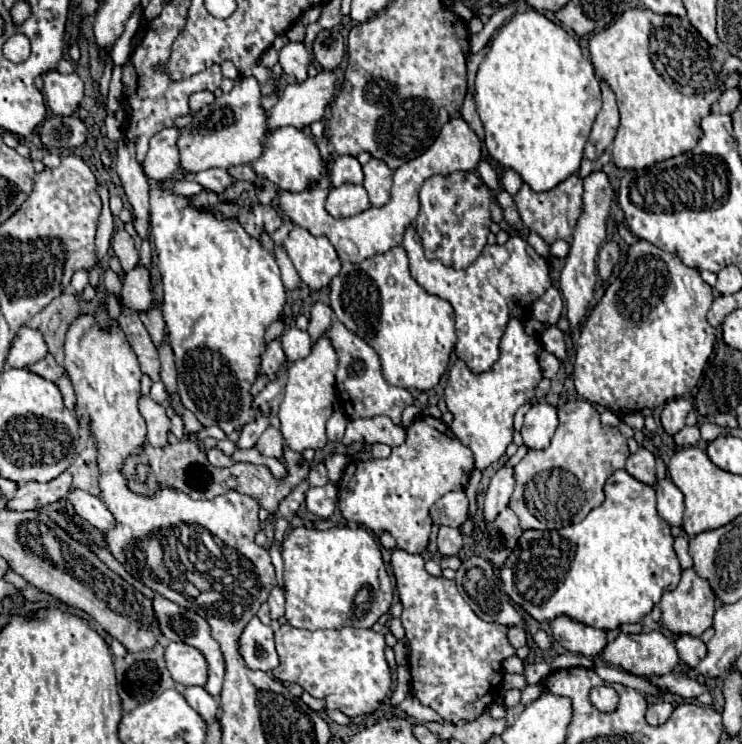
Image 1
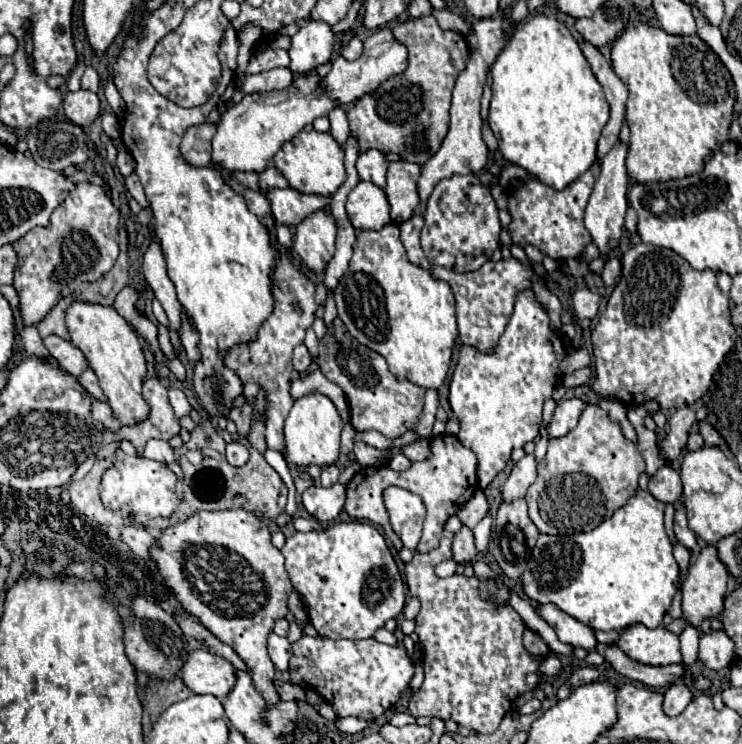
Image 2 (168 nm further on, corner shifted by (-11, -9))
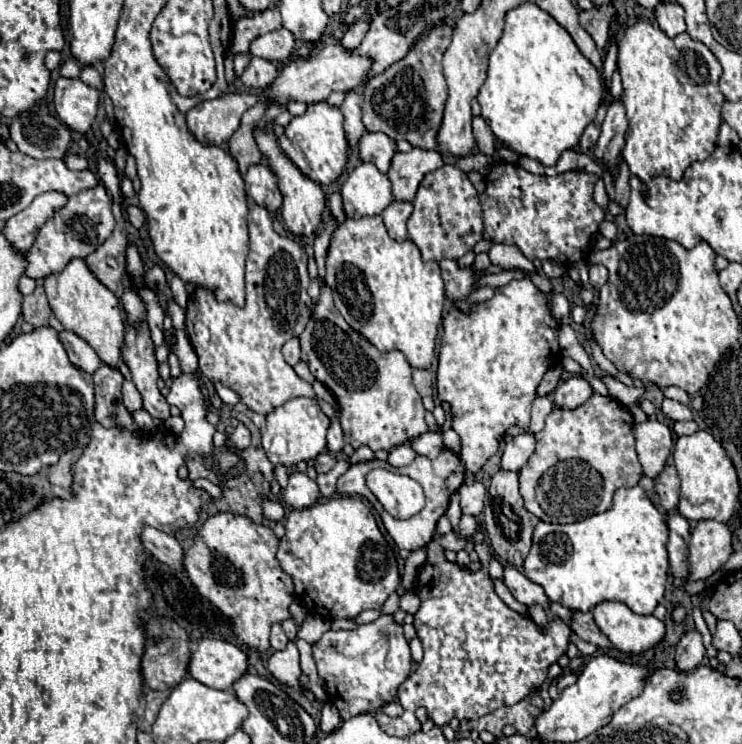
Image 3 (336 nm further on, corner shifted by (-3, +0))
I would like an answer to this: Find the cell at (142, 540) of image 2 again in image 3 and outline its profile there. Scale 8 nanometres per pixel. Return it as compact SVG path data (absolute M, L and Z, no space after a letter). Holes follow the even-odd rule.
M145 526L139 540L147 554L151 554L155 560L173 566L175 570L183 570L183 548L173 536L159 532L157 528Z

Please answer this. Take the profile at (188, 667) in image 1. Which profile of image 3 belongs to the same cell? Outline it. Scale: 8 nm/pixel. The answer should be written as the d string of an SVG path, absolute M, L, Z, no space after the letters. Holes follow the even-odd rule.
M205 638L189 660L189 676L215 690L229 690L231 684L245 674L247 654L223 640Z

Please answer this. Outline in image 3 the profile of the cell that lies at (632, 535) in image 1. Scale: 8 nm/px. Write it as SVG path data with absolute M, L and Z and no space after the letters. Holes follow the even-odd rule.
M619 488L607 512L573 524L539 522L523 572L543 586L553 602L571 610L591 612L599 602L613 600L627 604L635 614L653 614L669 572L667 524L643 488Z

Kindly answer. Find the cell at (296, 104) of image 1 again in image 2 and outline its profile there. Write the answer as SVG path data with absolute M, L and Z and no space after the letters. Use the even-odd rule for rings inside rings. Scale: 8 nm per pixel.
M379 29L377 33L373 33L371 37L365 39L365 49L363 49L363 55L359 59L347 61L339 55L333 61L331 73L327 77L323 77L321 87L317 91L327 91L329 95L333 95L337 99L339 105L345 105L345 103L357 101L365 93L375 91L389 77L403 73L407 69L407 47L393 37L391 29L382 29L383 31Z

